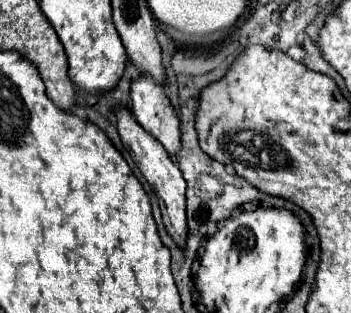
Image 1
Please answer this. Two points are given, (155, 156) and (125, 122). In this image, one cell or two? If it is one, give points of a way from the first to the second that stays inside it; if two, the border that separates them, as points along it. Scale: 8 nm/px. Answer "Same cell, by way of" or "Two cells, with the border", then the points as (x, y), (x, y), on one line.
Same cell, by way of (143, 141)

